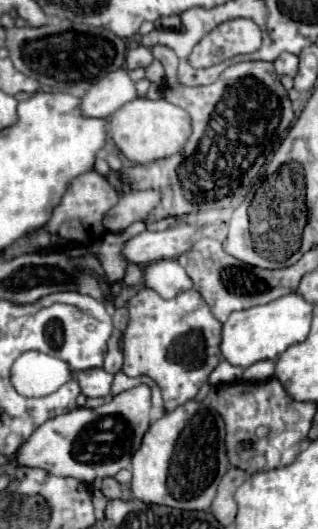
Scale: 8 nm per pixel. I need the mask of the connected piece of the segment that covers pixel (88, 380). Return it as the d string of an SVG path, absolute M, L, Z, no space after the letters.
M90 368L78 372L78 382L82 388L82 394L86 398L108 398L114 376L108 374L104 368Z

